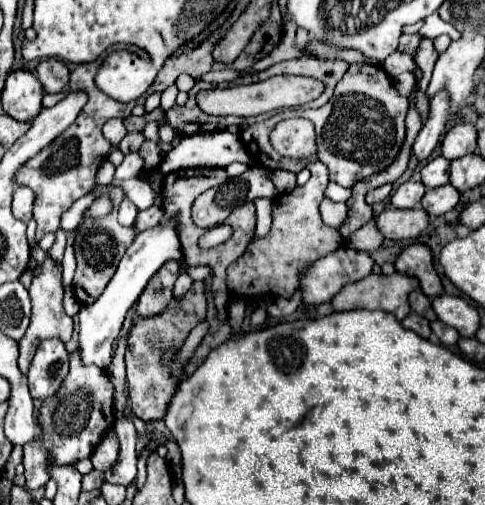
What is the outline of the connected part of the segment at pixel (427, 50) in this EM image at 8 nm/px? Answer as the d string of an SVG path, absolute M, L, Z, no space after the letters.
M422 39L420 47L418 47L418 53L416 53L416 63L422 69L422 81L418 83L422 93L426 93L426 87L428 87L428 81L430 81L432 67L434 67L436 59L438 59L438 51L434 49L432 39Z

